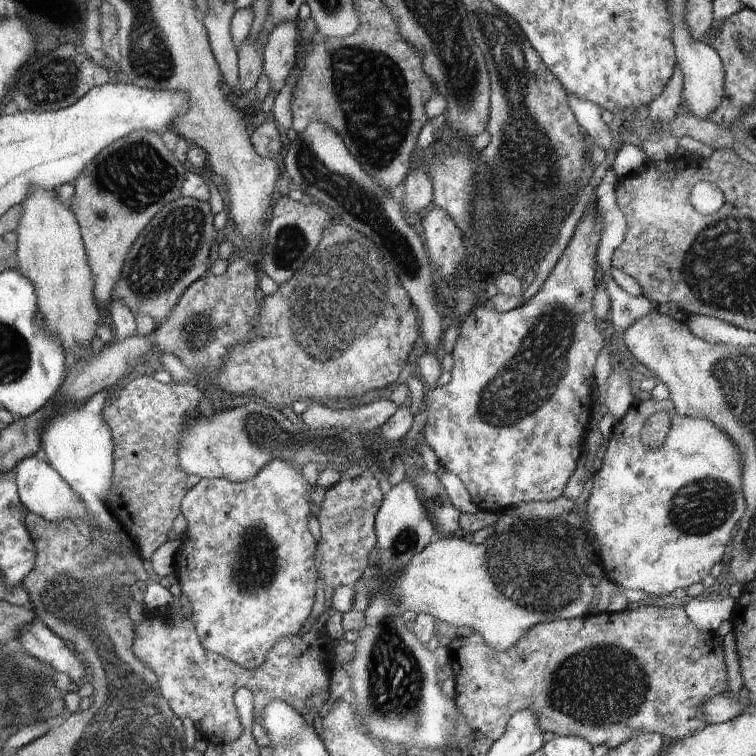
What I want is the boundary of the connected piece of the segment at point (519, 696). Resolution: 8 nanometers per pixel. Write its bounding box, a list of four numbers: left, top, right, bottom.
[447,605,729,750]

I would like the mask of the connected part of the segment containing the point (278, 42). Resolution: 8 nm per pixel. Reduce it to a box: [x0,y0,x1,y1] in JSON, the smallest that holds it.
[262,19,300,95]

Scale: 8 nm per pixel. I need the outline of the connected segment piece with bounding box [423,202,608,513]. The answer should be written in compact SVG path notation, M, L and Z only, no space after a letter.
M595 202L576 224L574 235L565 251L534 296L508 312L496 312L490 306L488 298L482 296L479 302L472 306L472 310L463 317L460 324L460 336L451 354L454 363L450 382L446 386L426 389L424 392L424 408L428 412L428 420L423 428L425 443L434 450L440 466L456 474L464 482L471 499L479 507L488 511L505 513L510 506L521 502L548 501L559 498L563 495L568 479L576 470L576 462L583 454L587 433L592 422L592 413L597 408L593 396L596 386L593 368L602 348L608 347L606 340L596 327L595 312L592 308L592 300L594 300L594 292L596 292L598 283L596 273L599 270L599 263L596 260L596 254L598 254L598 244L600 244L600 232L602 232L602 214L598 212L598 204Z

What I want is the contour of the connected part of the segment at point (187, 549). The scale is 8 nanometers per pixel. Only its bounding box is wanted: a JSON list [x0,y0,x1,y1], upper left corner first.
[173,458,318,668]

